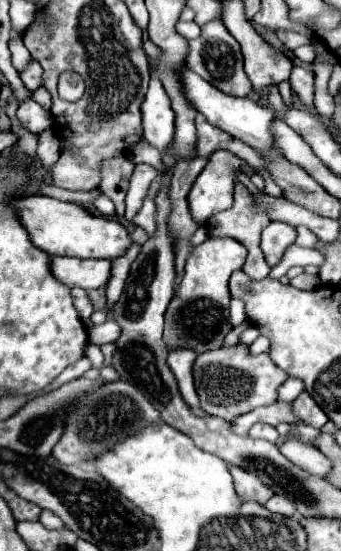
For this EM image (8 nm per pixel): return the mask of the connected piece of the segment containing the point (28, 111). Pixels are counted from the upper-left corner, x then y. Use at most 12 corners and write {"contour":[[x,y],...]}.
{"contour":[[26,99],[16,119],[28,131],[44,131],[54,123],[34,99]]}

